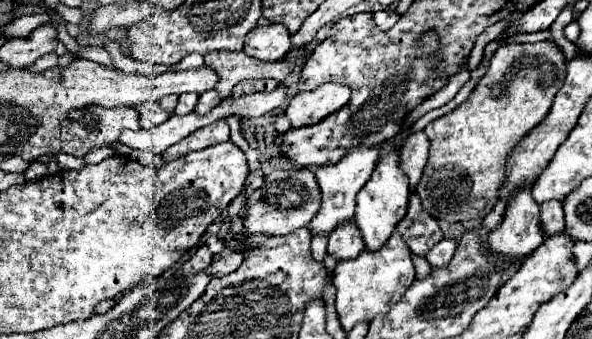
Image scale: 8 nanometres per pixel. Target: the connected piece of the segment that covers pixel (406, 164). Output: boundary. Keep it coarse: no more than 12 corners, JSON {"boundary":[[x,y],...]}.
{"boundary":[[411,133],[401,147],[399,169],[409,175],[411,189],[427,163],[429,139]]}

